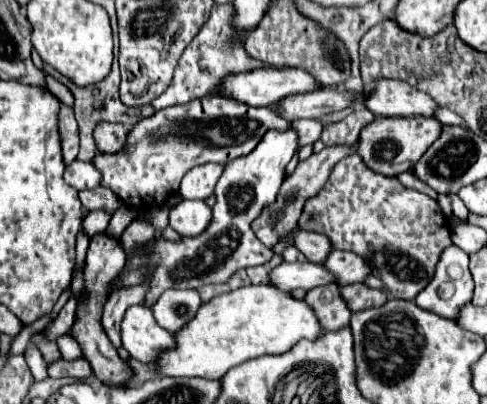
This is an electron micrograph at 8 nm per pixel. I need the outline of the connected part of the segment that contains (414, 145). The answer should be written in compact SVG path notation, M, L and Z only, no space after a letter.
M381 116L361 130L357 154L371 170L381 172L383 176L397 176L417 164L419 156L423 156L423 152L427 152L427 148L439 138L441 128L443 124L439 120L423 120L423 116L411 116L411 120Z

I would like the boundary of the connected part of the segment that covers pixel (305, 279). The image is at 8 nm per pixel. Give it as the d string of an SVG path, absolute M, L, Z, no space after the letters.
M295 262L295 264L279 264L269 274L269 284L279 288L281 292L291 292L295 288L315 288L335 282L335 278L321 266L311 262Z

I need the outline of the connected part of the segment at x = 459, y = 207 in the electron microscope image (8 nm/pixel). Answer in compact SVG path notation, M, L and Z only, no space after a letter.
M452 194L452 211L455 216L461 218L461 220L468 220L469 211L467 210L466 206L462 202L462 200L458 197L457 194Z

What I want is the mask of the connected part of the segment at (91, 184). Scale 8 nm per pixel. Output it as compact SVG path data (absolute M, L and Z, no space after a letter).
M73 160L71 166L65 168L63 178L69 186L73 186L79 192L97 188L101 182L101 174L99 174L99 170L95 170L95 166L91 162L79 162L79 160Z

